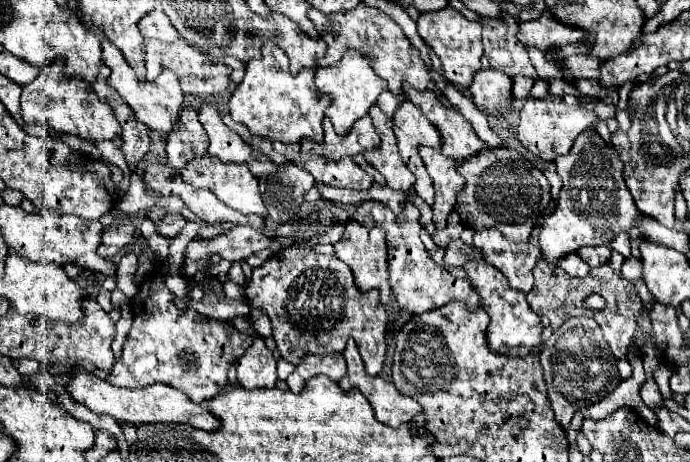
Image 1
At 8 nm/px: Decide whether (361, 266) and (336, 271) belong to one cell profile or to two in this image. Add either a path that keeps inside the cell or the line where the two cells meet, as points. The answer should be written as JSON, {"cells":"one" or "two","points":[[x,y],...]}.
{"cells":"two","points":[[334,255],[342,262],[348,264],[349,269],[352,269],[356,286],[362,292],[378,289],[381,303],[386,306]]}

